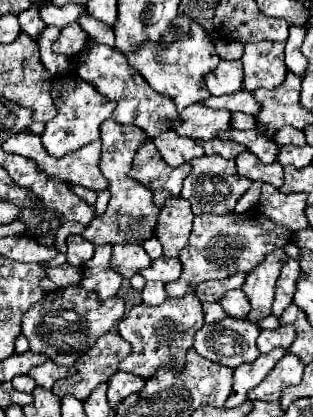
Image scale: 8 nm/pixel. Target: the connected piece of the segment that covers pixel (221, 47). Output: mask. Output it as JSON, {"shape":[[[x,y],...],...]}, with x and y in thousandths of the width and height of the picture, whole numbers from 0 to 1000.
{"shape":[[[684,96],[684,115],[696,125],[703,139],[722,144],[760,144],[773,129],[773,110],[767,101],[716,101],[716,96]]]}

